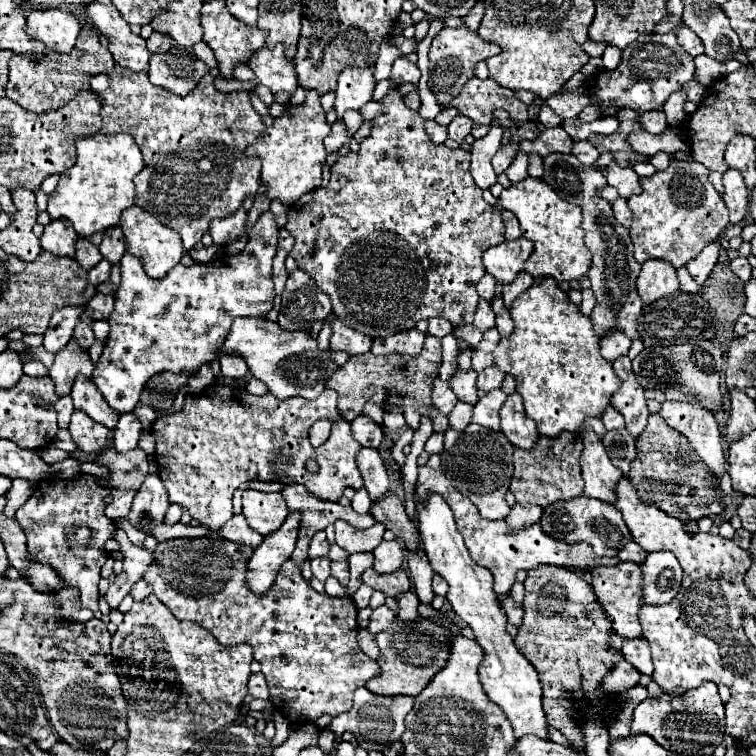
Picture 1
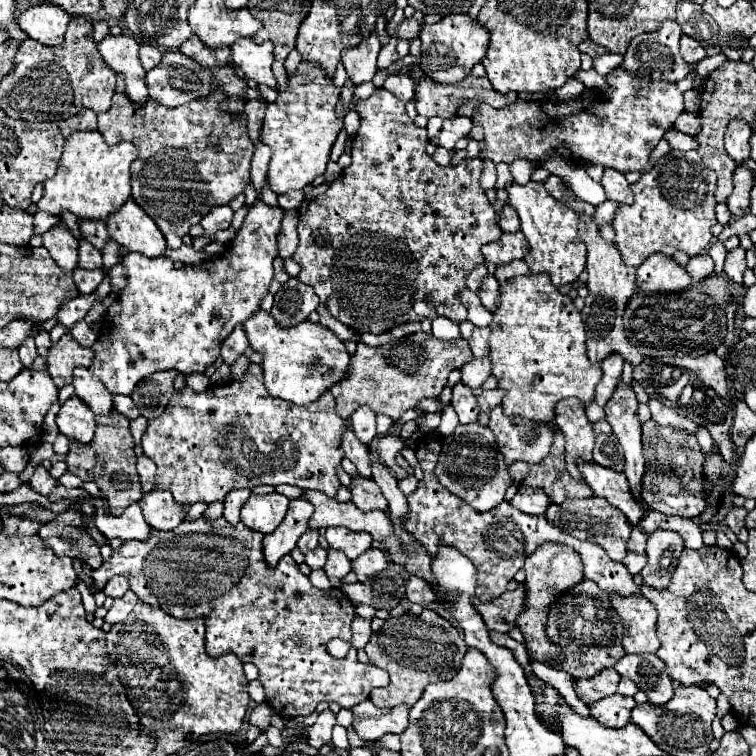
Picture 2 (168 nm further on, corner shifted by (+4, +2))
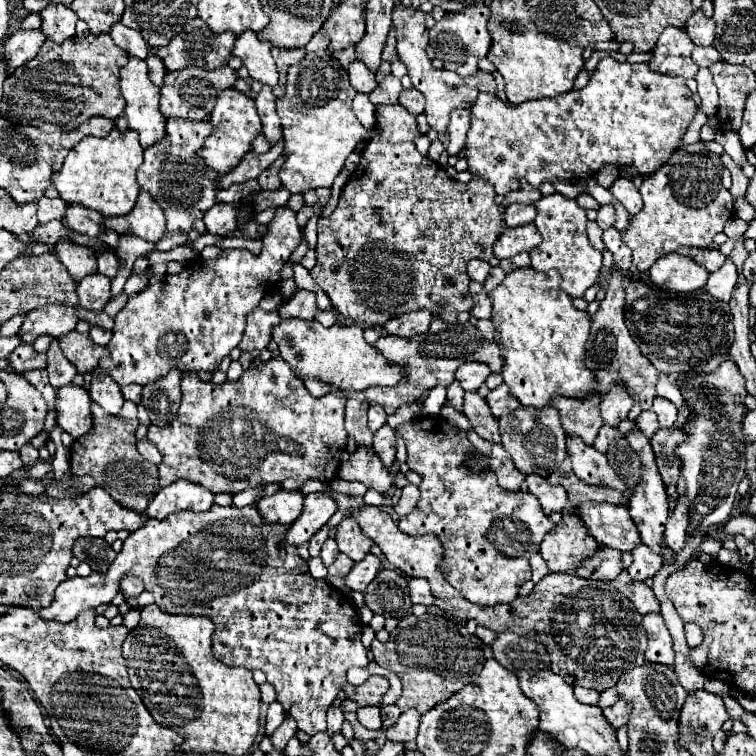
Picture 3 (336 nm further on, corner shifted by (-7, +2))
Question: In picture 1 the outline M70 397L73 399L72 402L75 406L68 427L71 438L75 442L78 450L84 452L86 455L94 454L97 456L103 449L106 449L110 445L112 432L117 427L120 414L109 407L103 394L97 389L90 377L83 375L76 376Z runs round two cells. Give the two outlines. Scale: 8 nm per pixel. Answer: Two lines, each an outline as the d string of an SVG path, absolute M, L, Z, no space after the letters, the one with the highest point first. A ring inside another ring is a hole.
M76 376L70 397L77 411L85 412L90 420L105 425L111 432L117 427L120 414L109 407L101 391L90 377Z
M74 410L69 423L69 432L78 450L86 455L99 455L110 445L112 432L105 425L90 420L85 412Z

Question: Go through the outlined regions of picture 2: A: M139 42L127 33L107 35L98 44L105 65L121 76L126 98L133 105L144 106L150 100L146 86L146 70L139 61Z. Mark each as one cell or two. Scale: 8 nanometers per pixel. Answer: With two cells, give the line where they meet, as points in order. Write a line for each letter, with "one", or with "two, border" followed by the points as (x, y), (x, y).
A: one

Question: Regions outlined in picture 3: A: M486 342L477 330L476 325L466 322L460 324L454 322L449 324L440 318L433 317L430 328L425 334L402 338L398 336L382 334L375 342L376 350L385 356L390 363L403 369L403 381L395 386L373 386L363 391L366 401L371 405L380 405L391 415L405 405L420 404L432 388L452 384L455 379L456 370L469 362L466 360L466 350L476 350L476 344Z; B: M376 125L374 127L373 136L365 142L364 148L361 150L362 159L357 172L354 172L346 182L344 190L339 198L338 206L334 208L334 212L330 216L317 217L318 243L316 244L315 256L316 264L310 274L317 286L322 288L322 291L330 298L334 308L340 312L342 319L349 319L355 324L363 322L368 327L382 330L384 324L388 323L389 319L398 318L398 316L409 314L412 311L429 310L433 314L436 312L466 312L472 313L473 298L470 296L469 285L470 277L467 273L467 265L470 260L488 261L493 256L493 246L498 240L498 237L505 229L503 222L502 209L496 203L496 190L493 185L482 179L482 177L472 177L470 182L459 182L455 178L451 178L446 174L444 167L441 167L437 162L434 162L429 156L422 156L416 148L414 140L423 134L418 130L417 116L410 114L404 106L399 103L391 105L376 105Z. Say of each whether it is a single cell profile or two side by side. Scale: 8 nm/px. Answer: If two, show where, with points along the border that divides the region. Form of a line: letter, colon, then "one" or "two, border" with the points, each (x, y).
A: one
B: one

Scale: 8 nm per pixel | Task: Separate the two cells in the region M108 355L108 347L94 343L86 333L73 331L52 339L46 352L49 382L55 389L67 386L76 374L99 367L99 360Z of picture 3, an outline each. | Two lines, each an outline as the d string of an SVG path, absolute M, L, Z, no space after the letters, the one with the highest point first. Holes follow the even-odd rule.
M76 331L58 338L58 343L68 361L77 369L77 374L86 374L99 367L99 360L110 355L107 346L94 343L86 333Z
M52 339L46 356L47 365L45 370L47 371L51 386L59 389L72 383L74 376L77 374L77 369L65 358L58 339Z

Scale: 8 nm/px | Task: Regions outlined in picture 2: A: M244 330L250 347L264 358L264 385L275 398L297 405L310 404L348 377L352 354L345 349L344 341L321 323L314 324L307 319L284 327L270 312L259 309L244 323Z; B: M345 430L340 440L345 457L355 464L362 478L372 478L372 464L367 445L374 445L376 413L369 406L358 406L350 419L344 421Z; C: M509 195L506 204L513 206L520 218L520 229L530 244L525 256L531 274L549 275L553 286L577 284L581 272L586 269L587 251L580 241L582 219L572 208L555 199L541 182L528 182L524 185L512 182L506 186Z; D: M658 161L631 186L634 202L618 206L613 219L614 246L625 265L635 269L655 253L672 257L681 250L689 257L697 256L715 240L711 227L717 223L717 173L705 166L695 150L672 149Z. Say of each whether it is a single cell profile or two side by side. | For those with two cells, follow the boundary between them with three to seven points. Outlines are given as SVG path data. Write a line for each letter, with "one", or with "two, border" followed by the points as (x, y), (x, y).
A: one
B: two, border (350, 418), (352, 431), (366, 445)
C: one
D: one

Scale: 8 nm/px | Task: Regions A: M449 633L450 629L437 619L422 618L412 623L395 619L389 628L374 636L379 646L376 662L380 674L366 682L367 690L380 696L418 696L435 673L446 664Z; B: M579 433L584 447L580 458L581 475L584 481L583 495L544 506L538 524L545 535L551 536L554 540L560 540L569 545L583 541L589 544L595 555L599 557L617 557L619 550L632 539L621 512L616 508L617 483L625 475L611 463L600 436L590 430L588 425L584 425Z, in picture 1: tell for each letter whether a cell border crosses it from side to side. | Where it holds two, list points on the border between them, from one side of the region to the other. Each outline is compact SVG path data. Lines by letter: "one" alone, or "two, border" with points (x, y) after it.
A: one
B: two, border (583, 495), (599, 499), (615, 505)

